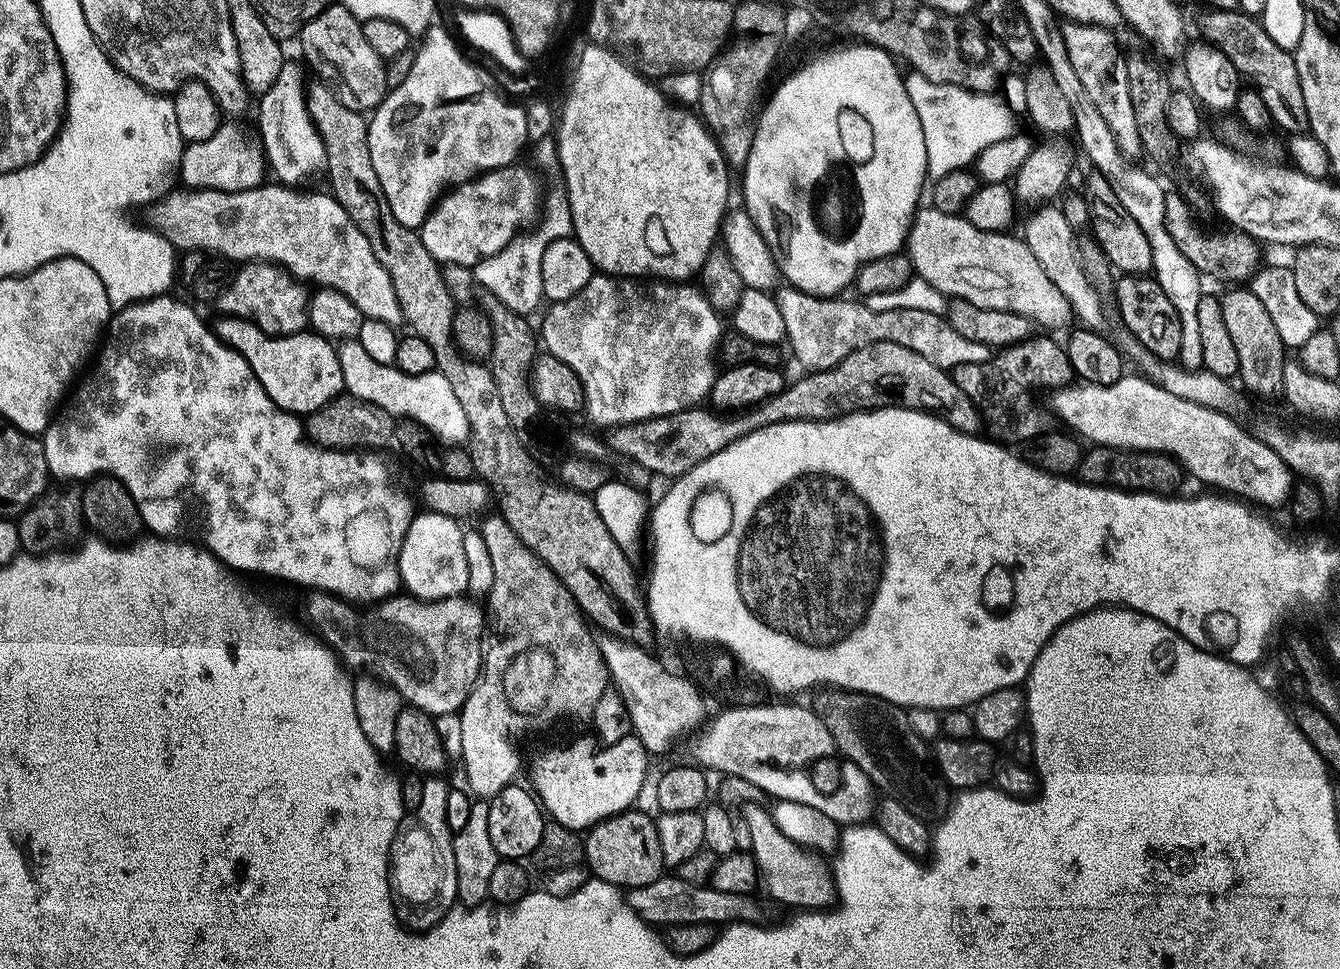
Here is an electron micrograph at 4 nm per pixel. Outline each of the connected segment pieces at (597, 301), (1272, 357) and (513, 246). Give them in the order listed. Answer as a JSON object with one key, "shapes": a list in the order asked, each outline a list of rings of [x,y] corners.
{"shapes":[[[[596,274],[593,275],[592,281],[590,282],[590,286],[586,286],[586,290],[582,290],[579,292],[573,300],[567,300],[566,302],[562,302],[561,304],[552,304],[549,307],[548,317],[544,320],[544,340],[542,336],[542,344],[546,347],[547,355],[553,356],[554,358],[558,358],[562,361],[566,366],[570,366],[570,370],[574,370],[574,374],[578,376],[582,386],[584,387],[584,408],[586,409],[586,413],[588,412],[588,416],[593,420],[596,424],[605,424],[608,427],[608,430],[615,429],[617,426],[627,426],[629,424],[642,424],[647,422],[648,420],[658,420],[663,416],[673,416],[674,414],[678,414],[679,412],[687,412],[689,410],[696,410],[701,407],[700,404],[703,400],[707,401],[709,397],[711,397],[712,391],[716,388],[716,380],[718,377],[718,367],[716,368],[716,355],[719,357],[722,352],[722,345],[725,343],[726,335],[724,336],[724,324],[722,321],[721,313],[716,311],[716,307],[708,300],[708,297],[704,295],[703,291],[699,287],[691,288],[693,285],[688,282],[645,282],[640,278],[621,278],[618,276],[610,276],[607,274]]],[[[1248,288],[1231,289],[1225,297],[1221,297],[1222,312],[1225,315],[1226,327],[1229,328],[1230,338],[1237,349],[1239,362],[1239,381],[1252,393],[1270,398],[1278,394],[1283,386],[1283,370],[1288,361],[1288,349],[1268,309],[1258,296]]],[[[560,186],[552,192],[550,190],[545,197],[544,217],[539,221],[538,227],[533,232],[518,236],[502,253],[494,258],[484,259],[474,268],[477,285],[519,316],[531,317],[545,301],[542,261],[546,250],[556,241],[569,239],[574,231],[572,203],[569,201],[567,189]]]]}

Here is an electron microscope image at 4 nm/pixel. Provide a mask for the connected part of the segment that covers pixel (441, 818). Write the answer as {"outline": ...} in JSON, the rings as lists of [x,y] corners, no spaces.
{"outline":[[[440,778],[423,781],[420,805],[405,815],[388,854],[388,885],[396,899],[396,916],[413,934],[423,934],[439,926],[460,899],[458,870],[454,862],[454,833],[446,822],[450,788],[444,782]]]}

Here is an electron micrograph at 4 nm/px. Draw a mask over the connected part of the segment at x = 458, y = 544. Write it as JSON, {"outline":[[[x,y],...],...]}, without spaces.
{"outline":[[[428,510],[417,515],[413,520],[410,530],[404,539],[404,545],[400,551],[400,578],[403,587],[415,599],[421,602],[435,602],[438,600],[454,600],[463,597],[469,591],[468,563],[466,562],[466,546],[464,545],[465,529],[455,520],[455,515],[445,514],[440,510]]]}

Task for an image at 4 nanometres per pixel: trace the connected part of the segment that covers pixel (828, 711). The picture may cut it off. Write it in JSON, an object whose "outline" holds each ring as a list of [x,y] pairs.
{"outline":[[[838,688],[817,691],[815,696],[816,717],[826,730],[830,730],[837,753],[844,756],[847,763],[857,764],[877,789],[884,788],[885,797],[900,801],[905,808],[924,814],[927,808],[935,806],[932,795],[938,780],[930,767],[930,748],[925,740],[914,734],[905,709],[876,696],[841,692]]]}

